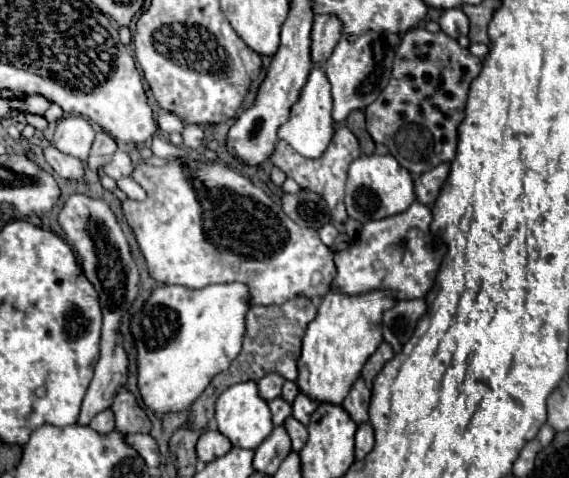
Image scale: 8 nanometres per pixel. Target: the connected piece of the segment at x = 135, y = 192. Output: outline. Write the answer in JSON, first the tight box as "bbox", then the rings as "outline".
{"bbox":[117,177,145,201],"outline":[[[131,177],[119,179],[117,185],[119,185],[119,189],[121,189],[129,199],[133,199],[133,201],[145,201],[145,191],[143,191],[143,187],[137,185]]]}

